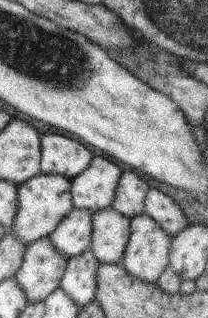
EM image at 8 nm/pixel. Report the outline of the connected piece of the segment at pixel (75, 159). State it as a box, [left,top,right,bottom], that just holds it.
[41,134,92,177]

